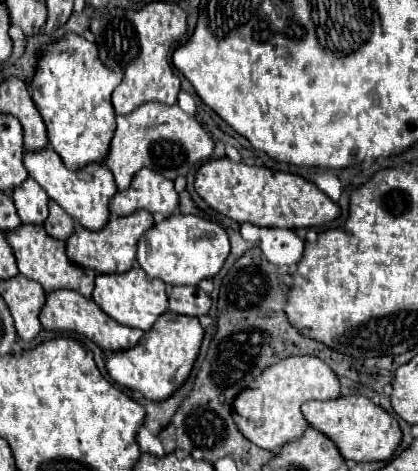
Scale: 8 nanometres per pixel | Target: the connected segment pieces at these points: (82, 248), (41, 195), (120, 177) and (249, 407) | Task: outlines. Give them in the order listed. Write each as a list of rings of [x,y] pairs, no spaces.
[[[137,211],[127,217],[117,217],[107,223],[105,229],[89,231],[79,227],[69,239],[67,239],[67,257],[87,269],[93,269],[99,275],[119,275],[127,273],[135,265],[135,255],[137,255],[137,241],[155,225],[153,217],[147,211]]]
[[[27,179],[25,185],[15,189],[13,201],[15,201],[17,213],[23,223],[27,223],[27,225],[45,223],[45,219],[49,215],[49,197],[33,179]]]
[[[145,103],[139,109],[135,109],[133,113],[125,115],[125,117],[117,117],[117,129],[115,129],[105,165],[113,171],[117,189],[125,191],[125,189],[129,189],[135,173],[143,167],[149,167],[149,169],[161,173],[163,177],[167,177],[171,181],[175,181],[177,177],[187,177],[191,171],[195,171],[199,165],[203,165],[205,161],[211,159],[213,149],[215,149],[213,139],[205,133],[201,123],[195,117],[187,115],[179,105],[169,107],[169,105],[163,105],[163,103]]]
[[[313,355],[303,357],[287,357],[285,361],[279,361],[271,367],[267,367],[249,389],[237,395],[233,401],[233,411],[237,415],[237,427],[241,433],[267,451],[279,451],[281,445],[295,441],[305,433],[309,423],[305,421],[301,413],[301,405],[309,399],[337,399],[341,397],[341,383],[335,371]]]

